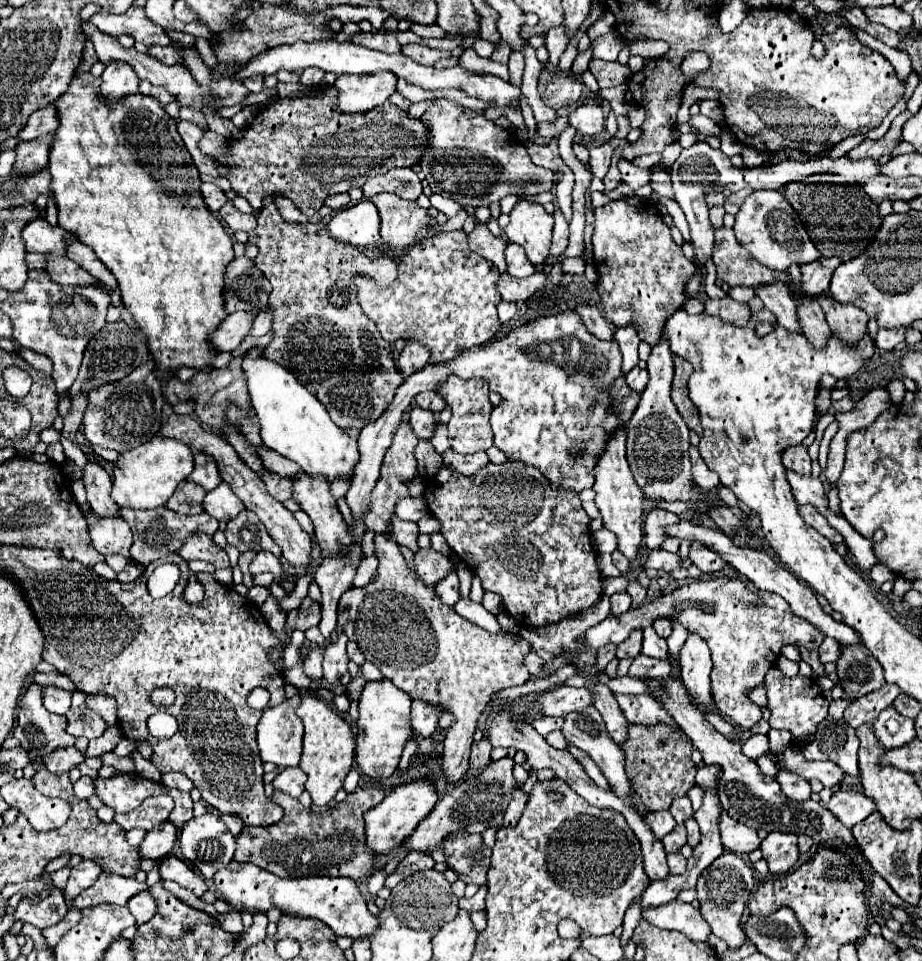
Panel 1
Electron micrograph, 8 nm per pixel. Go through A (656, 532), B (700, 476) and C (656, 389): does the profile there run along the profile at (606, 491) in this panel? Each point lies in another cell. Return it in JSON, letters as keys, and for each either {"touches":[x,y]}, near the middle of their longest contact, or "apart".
{"A":{"touches":[643,531]},"B":"apart","C":{"touches":[629,467]}}

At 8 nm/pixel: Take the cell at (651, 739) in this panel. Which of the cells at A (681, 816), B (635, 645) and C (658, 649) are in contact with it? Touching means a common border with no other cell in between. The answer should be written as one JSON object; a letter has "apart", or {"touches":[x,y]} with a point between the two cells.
{"A":{"touches":[675,799]},"B":"apart","C":"apart"}

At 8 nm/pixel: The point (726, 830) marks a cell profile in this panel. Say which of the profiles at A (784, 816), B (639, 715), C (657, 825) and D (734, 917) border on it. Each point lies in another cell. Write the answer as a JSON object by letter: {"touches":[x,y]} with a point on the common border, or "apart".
{"A":{"touches":[737,819]},"B":"apart","C":"apart","D":{"touches":[732,852]}}

